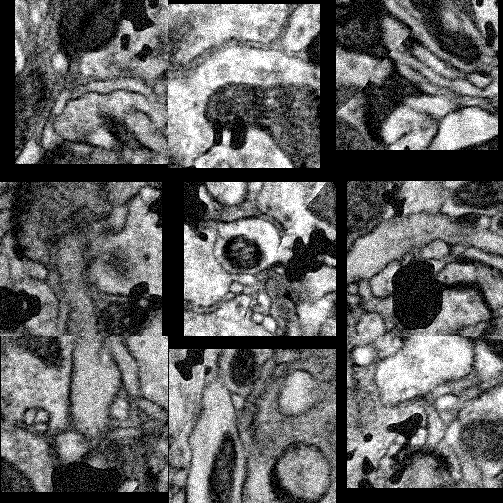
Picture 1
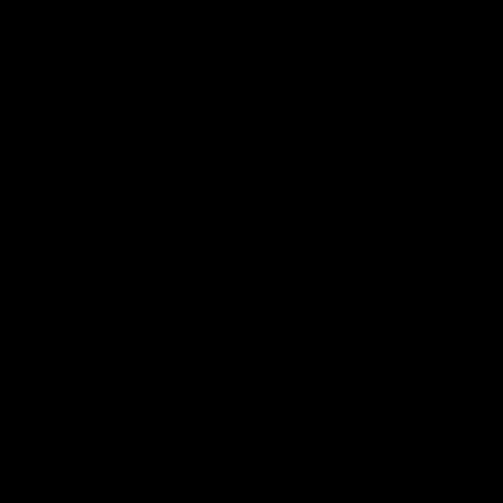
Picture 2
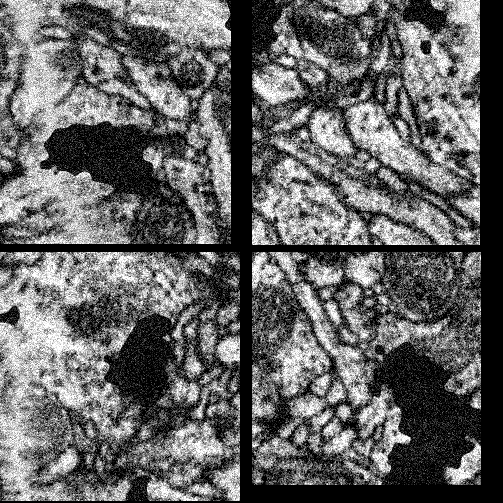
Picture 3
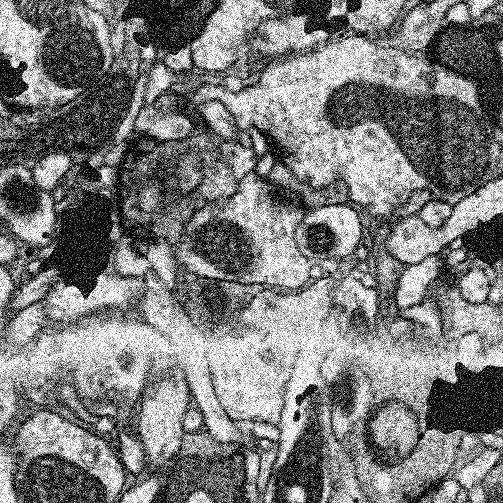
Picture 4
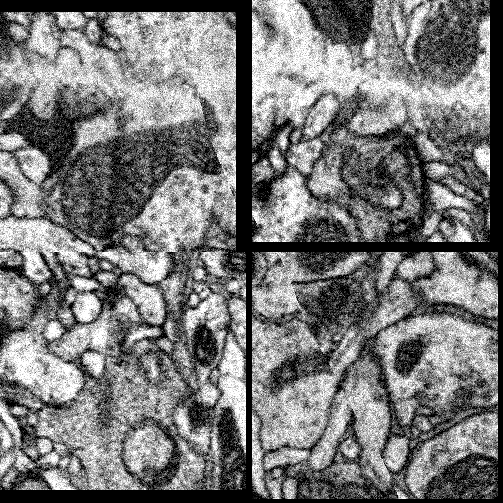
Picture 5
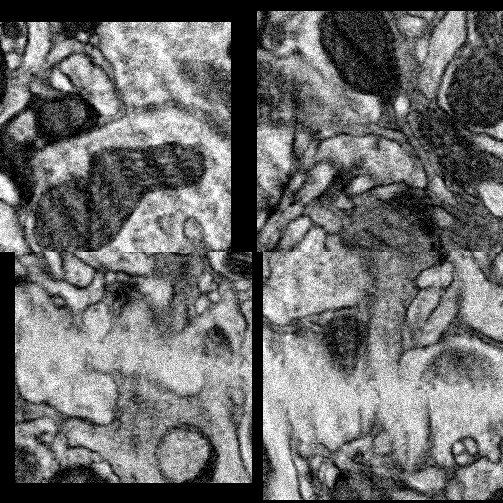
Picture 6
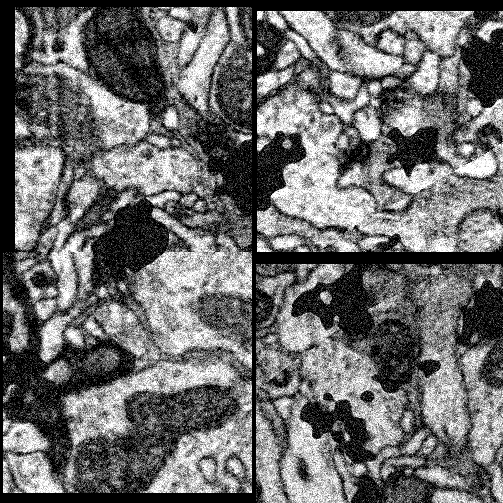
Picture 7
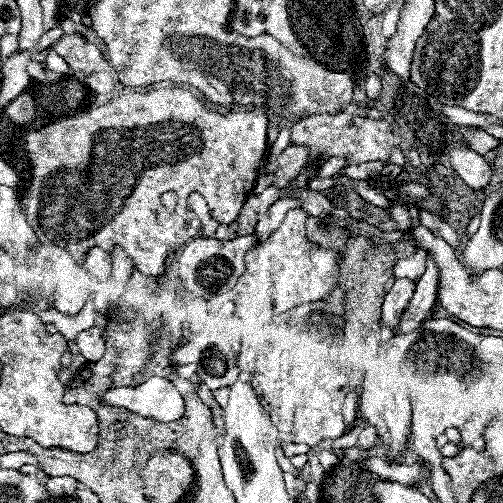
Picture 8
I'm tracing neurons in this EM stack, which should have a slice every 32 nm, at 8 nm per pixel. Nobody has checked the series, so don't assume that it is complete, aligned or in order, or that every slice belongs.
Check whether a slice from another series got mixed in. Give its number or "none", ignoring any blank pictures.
3

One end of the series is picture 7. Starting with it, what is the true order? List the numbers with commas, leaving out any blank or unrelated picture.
7, 8, 6, 1, 5, 4

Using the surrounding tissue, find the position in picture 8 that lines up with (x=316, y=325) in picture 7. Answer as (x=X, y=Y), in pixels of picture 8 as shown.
(x=276, y=290)

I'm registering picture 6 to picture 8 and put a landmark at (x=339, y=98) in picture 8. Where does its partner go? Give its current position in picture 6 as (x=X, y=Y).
(x=367, y=119)

